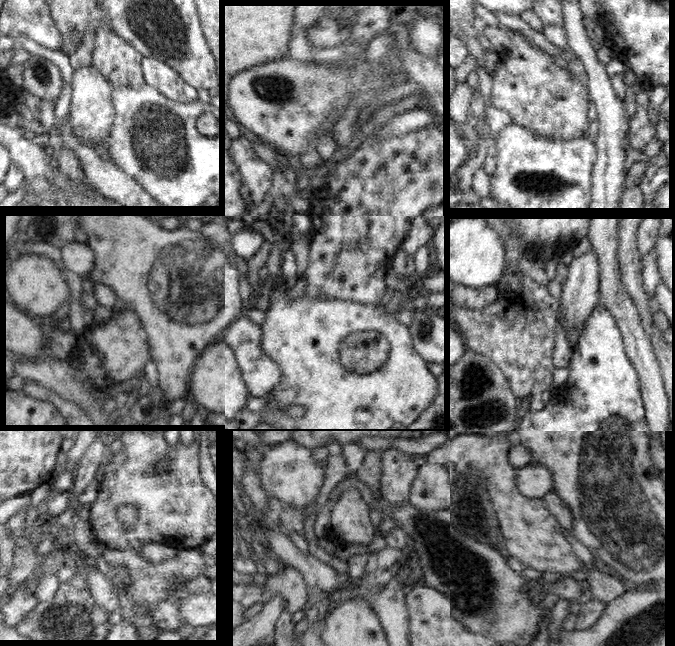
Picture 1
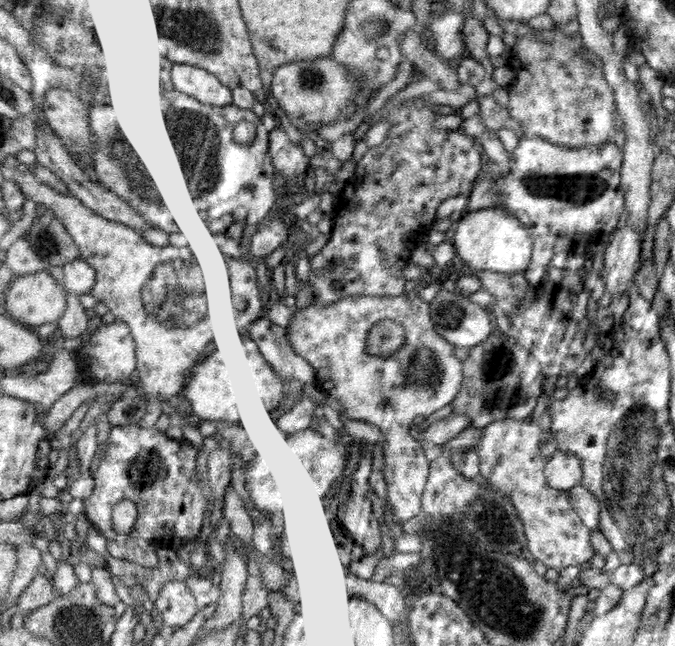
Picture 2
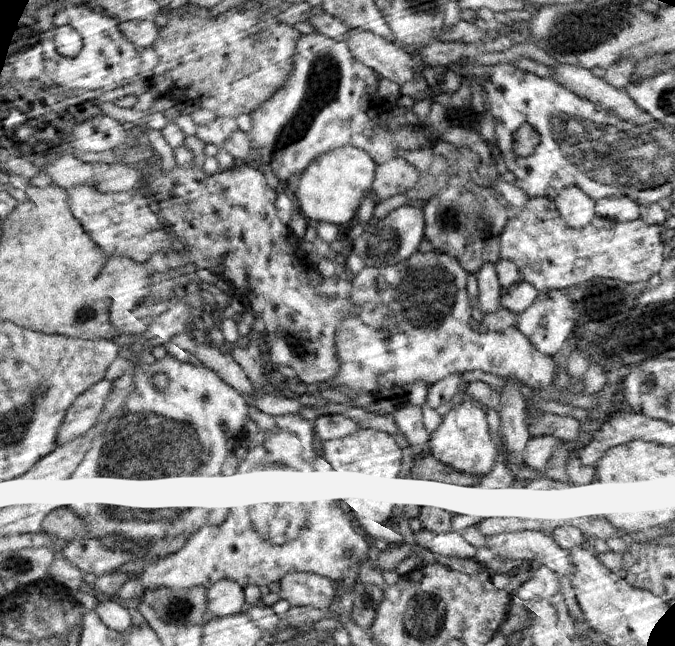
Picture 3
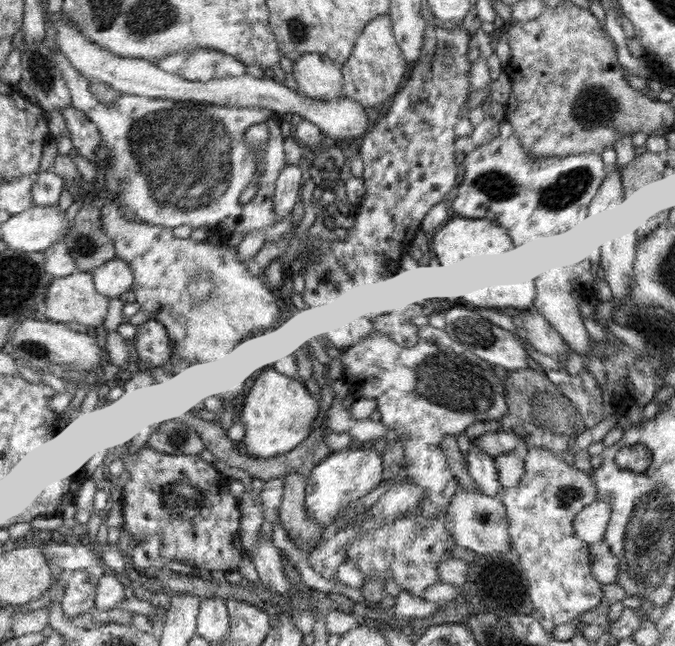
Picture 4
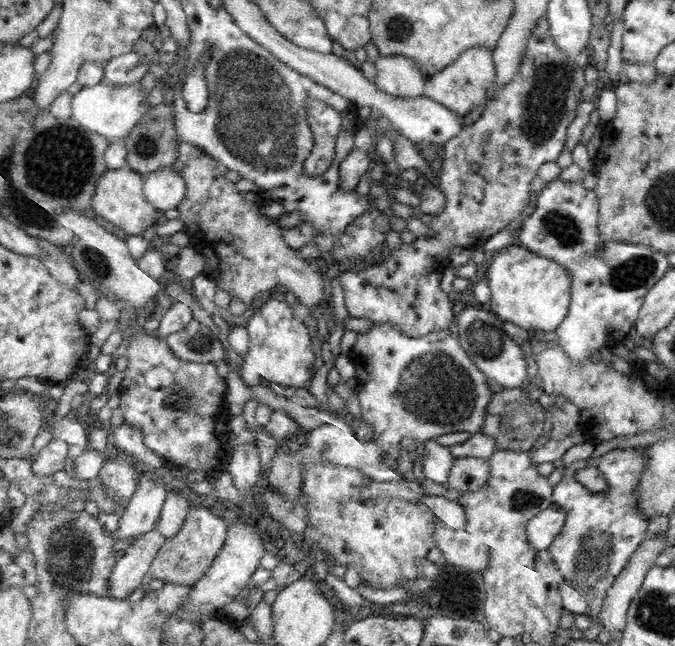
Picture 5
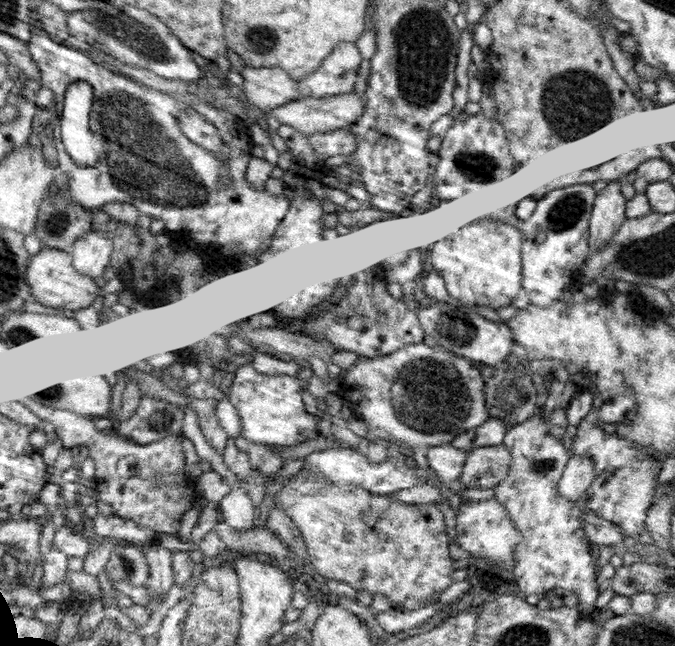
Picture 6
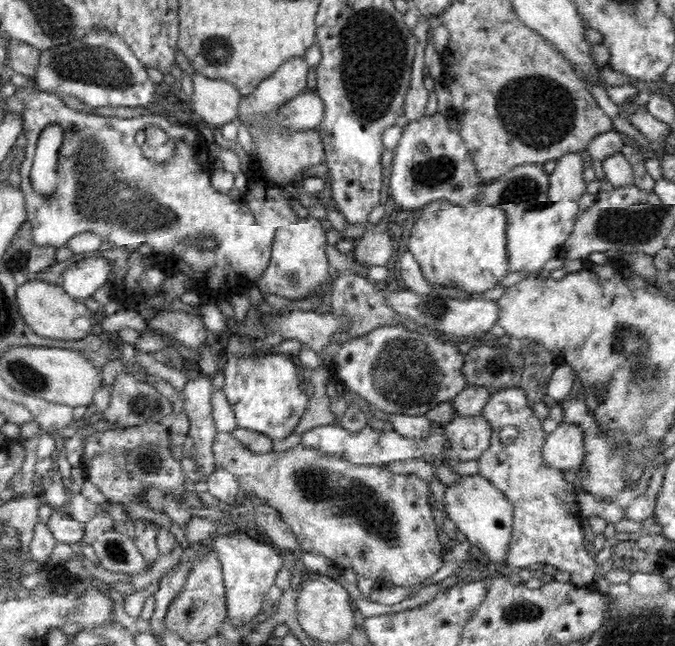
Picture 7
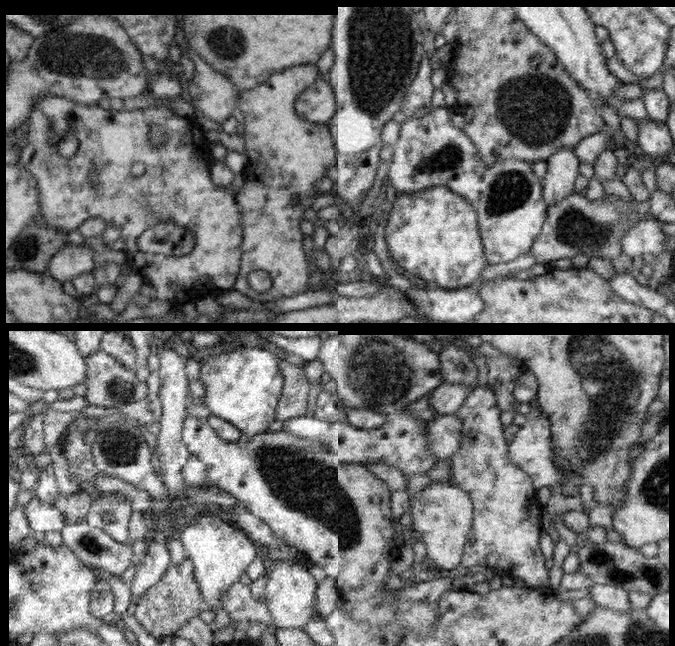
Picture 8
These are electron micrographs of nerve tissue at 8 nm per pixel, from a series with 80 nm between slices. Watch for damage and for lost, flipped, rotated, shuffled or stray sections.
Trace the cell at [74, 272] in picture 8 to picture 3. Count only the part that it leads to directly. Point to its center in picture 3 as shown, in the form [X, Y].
[226, 596]

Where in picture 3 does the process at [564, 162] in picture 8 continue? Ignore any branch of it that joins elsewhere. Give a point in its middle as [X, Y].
[394, 64]

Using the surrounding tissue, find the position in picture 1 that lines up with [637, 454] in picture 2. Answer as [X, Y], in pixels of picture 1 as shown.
[613, 467]

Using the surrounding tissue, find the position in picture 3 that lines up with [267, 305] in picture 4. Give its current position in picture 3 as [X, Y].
[300, 418]

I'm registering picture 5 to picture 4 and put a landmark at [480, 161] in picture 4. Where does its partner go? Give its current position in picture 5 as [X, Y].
[559, 204]

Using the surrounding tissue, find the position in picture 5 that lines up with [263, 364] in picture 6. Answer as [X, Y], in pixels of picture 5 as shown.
[294, 309]

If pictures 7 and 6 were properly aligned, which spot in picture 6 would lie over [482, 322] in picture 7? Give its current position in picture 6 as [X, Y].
[507, 343]

